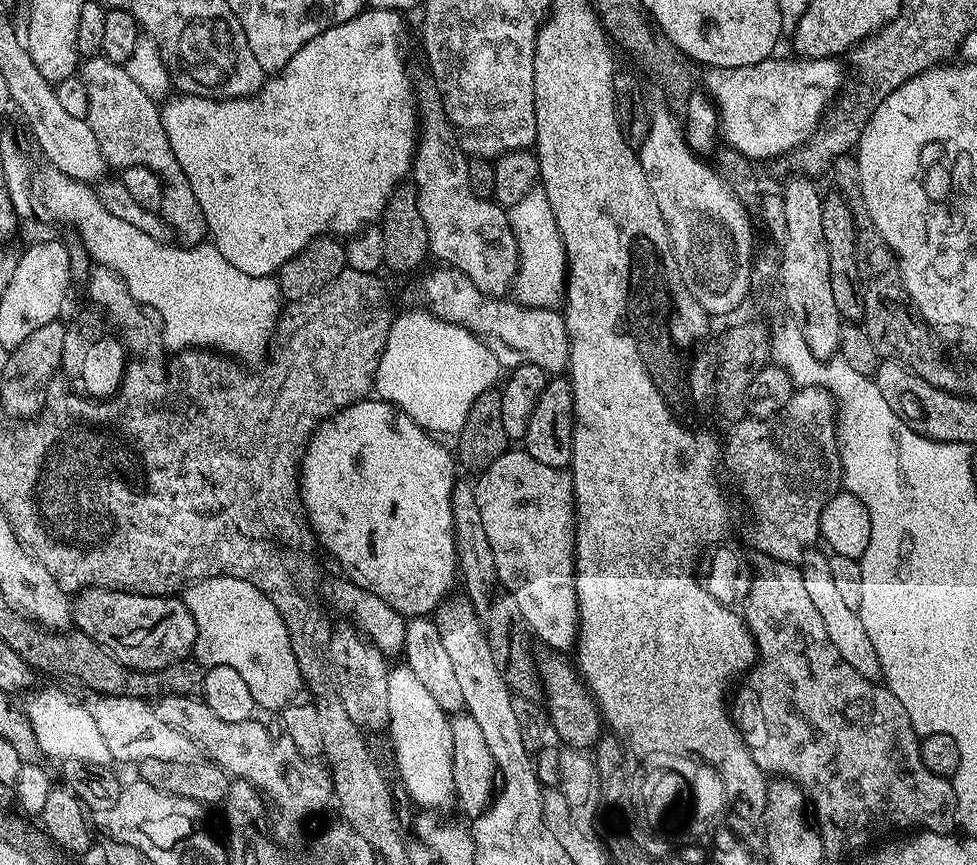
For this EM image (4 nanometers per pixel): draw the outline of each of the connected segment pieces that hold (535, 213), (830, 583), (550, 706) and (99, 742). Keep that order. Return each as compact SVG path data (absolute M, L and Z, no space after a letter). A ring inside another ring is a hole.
M542 190L526 194L522 202L510 210L512 229L518 242L520 271L516 274L514 292L519 303L525 308L555 309L563 301L566 291L566 273L568 255L564 252L564 243L554 220L554 210Z
M819 550L808 552L804 555L800 573L802 582L806 582L810 599L814 601L814 607L818 609L818 614L822 614L822 623L826 625L826 634L830 634L830 642L834 642L834 650L838 650L840 657L850 662L850 666L854 666L858 674L862 674L867 680L879 681L882 671L878 660L878 650L874 650L874 642L870 642L870 634L866 634L866 626L862 626L859 612L850 610L850 606L846 606L846 601L836 589L828 556L824 552L820 553Z
M541 655L538 660L542 696L545 701L548 699L546 709L554 729L557 730L559 743L569 749L591 749L602 735L600 708L596 705L596 700L588 691L584 681L580 679L580 673L569 661L568 664L564 661L563 655L546 655L548 656Z
M48 688L45 692L33 691L28 700L26 719L34 730L34 738L38 742L41 753L46 757L53 756L57 762L65 758L90 758L91 763L104 764L110 757L110 749L94 722L93 715L86 703L78 702L72 696L59 692L56 688Z

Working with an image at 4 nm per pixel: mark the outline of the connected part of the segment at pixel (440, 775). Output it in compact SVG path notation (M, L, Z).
M406 662L393 667L389 671L390 678L390 702L388 703L388 728L392 732L392 746L396 750L396 768L400 771L400 780L404 783L404 788L408 791L408 796L414 803L420 804L424 810L441 810L457 803L456 782L454 780L454 734L452 733L452 720L449 713L434 702L434 697L430 695L430 690L422 686L410 670Z

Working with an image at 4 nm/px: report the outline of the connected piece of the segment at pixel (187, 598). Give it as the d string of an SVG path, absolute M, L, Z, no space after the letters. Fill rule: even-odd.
M208 576L189 584L183 589L182 599L186 610L194 618L196 627L196 646L194 656L201 665L209 669L214 667L230 667L236 670L246 682L247 689L253 695L253 702L257 709L275 713L297 699L296 691L301 691L302 681L298 662L294 658L294 650L290 646L290 634L270 598L262 594L250 582L233 576Z

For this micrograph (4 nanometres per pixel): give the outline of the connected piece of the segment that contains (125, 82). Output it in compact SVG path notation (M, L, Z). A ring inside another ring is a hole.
M104 55L89 56L79 65L79 79L83 80L88 90L87 121L98 138L100 153L104 156L105 165L112 164L117 170L130 166L146 166L160 176L164 184L164 197L159 213L167 222L169 229L177 236L177 241L188 246L195 246L209 235L206 226L206 214L194 198L190 178L182 170L180 160L170 146L170 138L162 126L160 108L157 101L150 99L146 90L130 78L127 67L110 62Z

